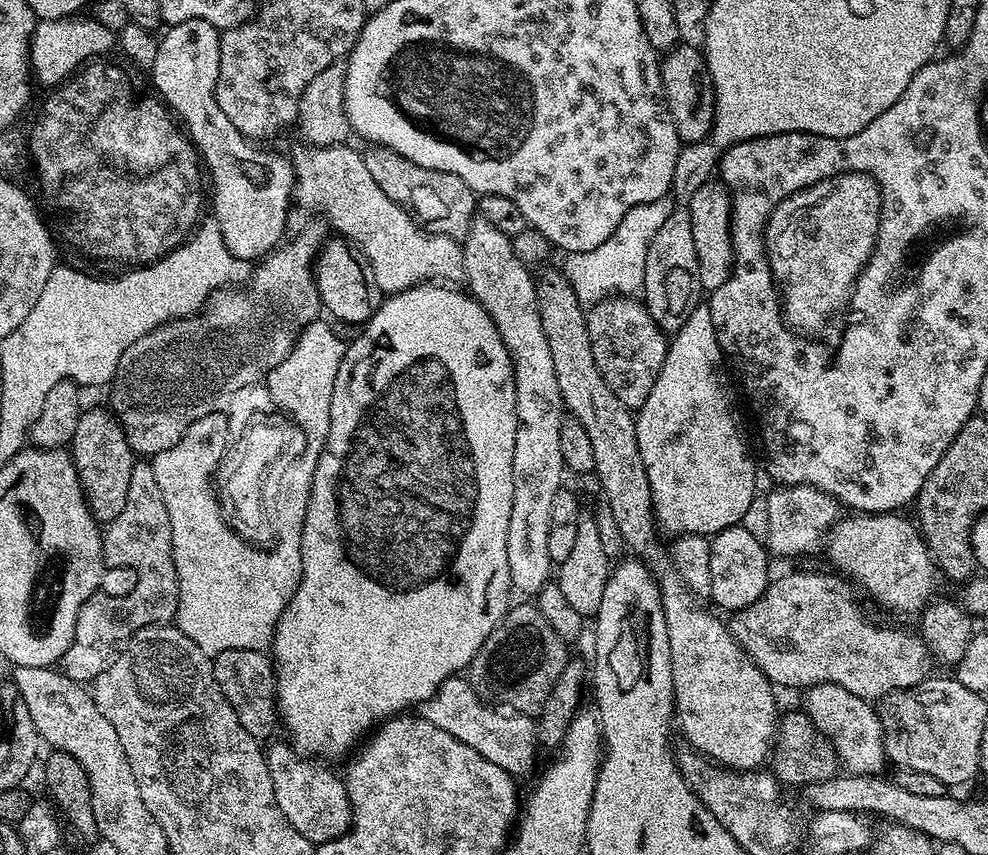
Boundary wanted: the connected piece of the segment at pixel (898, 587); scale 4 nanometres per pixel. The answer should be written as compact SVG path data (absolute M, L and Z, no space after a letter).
M904 514L846 516L828 529L826 549L831 567L849 581L860 583L882 607L892 612L923 612L936 594L938 569L919 527L913 521L911 524Z

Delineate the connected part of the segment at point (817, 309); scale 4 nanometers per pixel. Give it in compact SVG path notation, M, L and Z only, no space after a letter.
M843 170L837 176L820 180L778 202L764 228L764 249L789 328L800 334L816 332L831 316L849 307L852 289L876 245L881 206L880 183L874 177Z

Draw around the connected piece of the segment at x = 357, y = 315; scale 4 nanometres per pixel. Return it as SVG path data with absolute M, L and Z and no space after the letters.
M325 239L315 261L314 271L320 302L325 313L333 316L333 321L363 326L380 309L382 293L378 282L374 282L374 270L370 270L368 260L355 244L343 239Z

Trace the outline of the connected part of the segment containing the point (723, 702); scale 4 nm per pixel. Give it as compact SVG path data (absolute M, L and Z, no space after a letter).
M544 270L539 273L536 280L536 301L538 302L538 310L542 318L542 330L546 330L546 343L550 345L550 354L554 358L554 375L558 377L558 390L560 397L564 403L567 415L573 420L582 422L583 428L586 430L586 435L590 437L590 442L594 446L594 466L596 471L594 473L595 479L600 479L600 488L604 491L603 503L613 511L614 519L618 524L618 531L622 534L624 539L624 547L633 557L647 558L652 569L652 574L657 586L660 588L660 610L666 616L666 634L668 635L668 666L670 669L670 696L674 701L674 716L680 719L680 728L684 731L684 736L688 739L687 747L700 753L701 756L712 761L713 764L735 770L738 772L750 772L761 767L760 764L769 759L770 753L774 748L774 741L776 739L776 729L778 727L778 711L776 712L776 696L774 693L774 685L764 677L764 671L756 665L754 661L746 654L746 650L742 650L740 643L732 637L731 632L728 631L728 625L722 619L719 620L715 616L715 611L707 612L703 608L701 601L698 597L690 591L680 580L678 573L673 568L673 563L670 559L669 553L666 548L656 541L656 531L658 525L656 523L656 513L652 510L652 491L650 490L650 482L646 474L646 466L642 462L642 454L638 450L638 434L636 433L636 417L626 407L622 406L622 402L618 402L618 398L614 398L614 390L610 390L610 386L606 386L606 382L602 378L602 374L598 370L598 366L594 362L594 354L590 350L590 334L588 333L588 318L586 315L585 307L580 303L580 300L574 294L574 290L570 286L570 282L565 278L563 271L556 270L556 272L548 272Z

